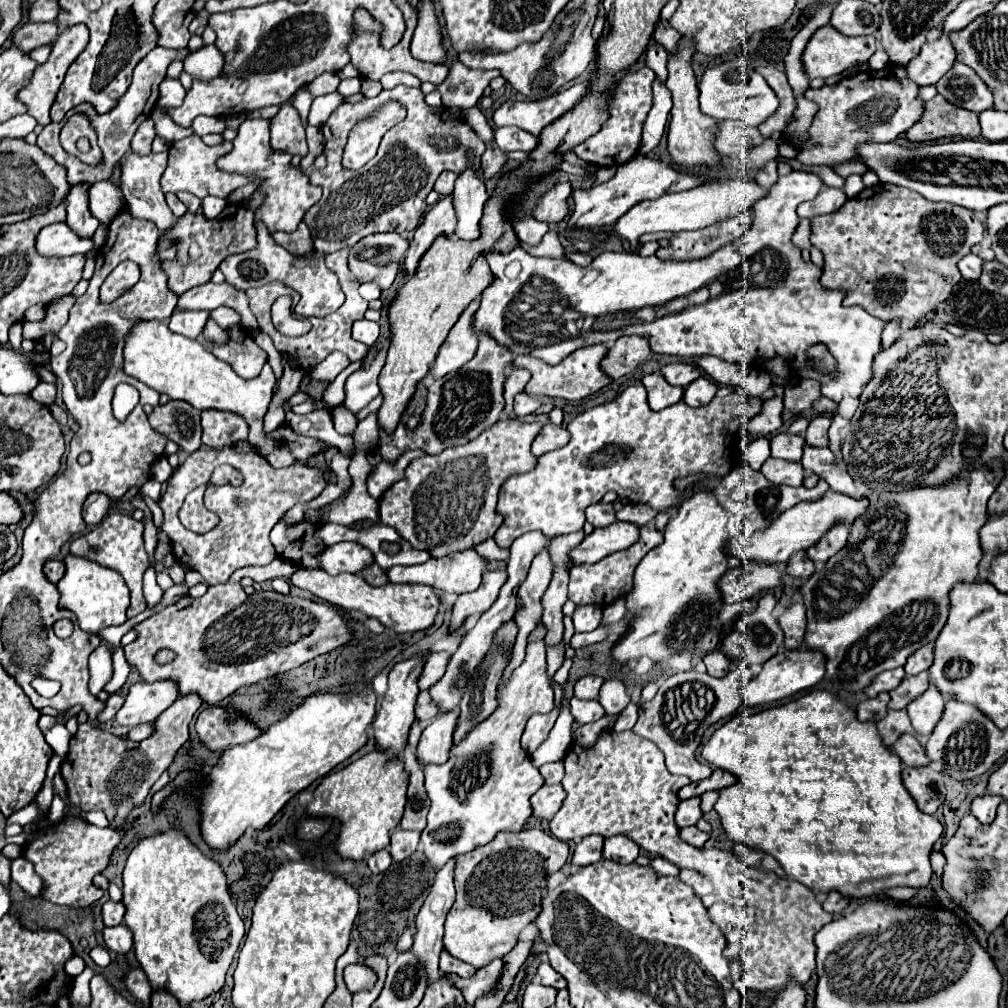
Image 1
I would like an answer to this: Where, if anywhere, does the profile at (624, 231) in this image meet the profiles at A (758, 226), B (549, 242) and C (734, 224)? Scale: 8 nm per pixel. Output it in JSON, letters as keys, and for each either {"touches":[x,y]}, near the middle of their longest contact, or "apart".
{"A":{"touches":[758,200]},"B":"apart","C":{"touches":[712,223]}}

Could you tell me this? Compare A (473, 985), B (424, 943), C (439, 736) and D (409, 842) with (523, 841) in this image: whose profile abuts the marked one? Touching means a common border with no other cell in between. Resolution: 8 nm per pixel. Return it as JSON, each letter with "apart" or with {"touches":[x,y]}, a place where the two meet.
{"A":{"touches":[490,962]},"B":{"touches":[451,905]},"C":"apart","D":"apart"}

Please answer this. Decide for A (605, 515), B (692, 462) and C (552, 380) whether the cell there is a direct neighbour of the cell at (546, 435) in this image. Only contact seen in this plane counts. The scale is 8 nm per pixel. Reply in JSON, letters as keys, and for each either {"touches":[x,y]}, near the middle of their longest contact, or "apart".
{"A":"apart","B":{"touches":[559,447]},"C":"apart"}

